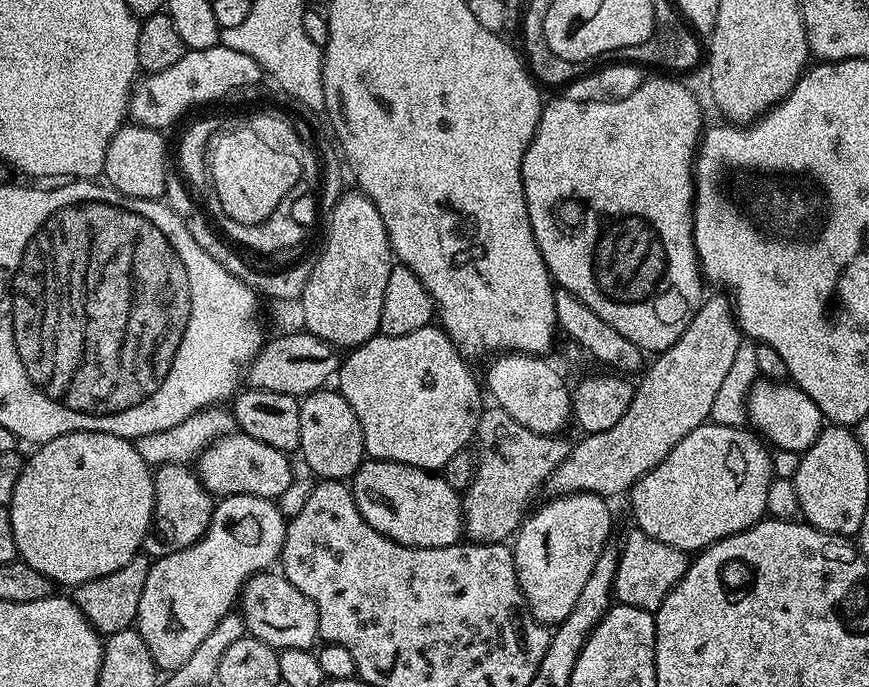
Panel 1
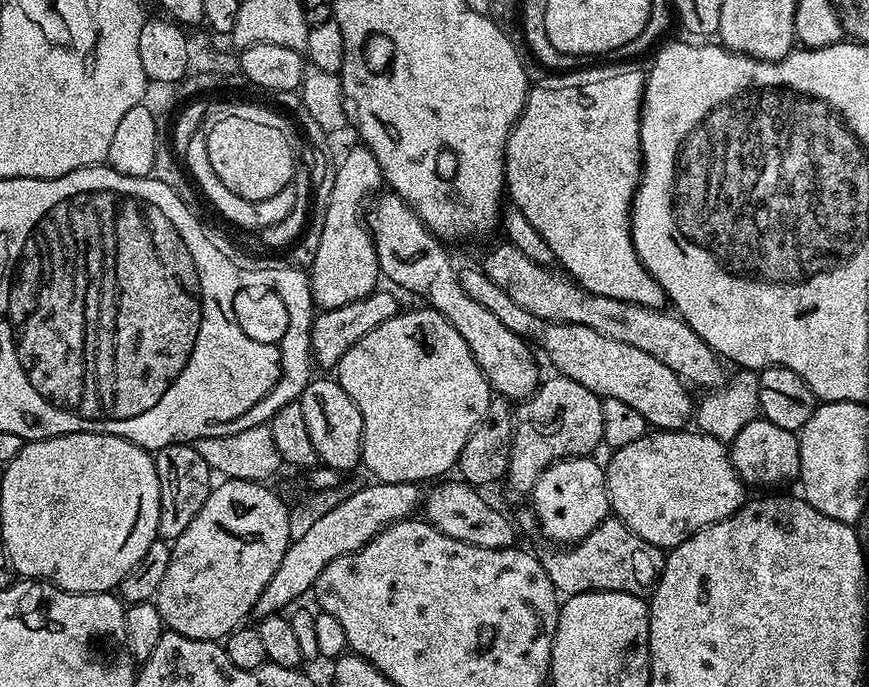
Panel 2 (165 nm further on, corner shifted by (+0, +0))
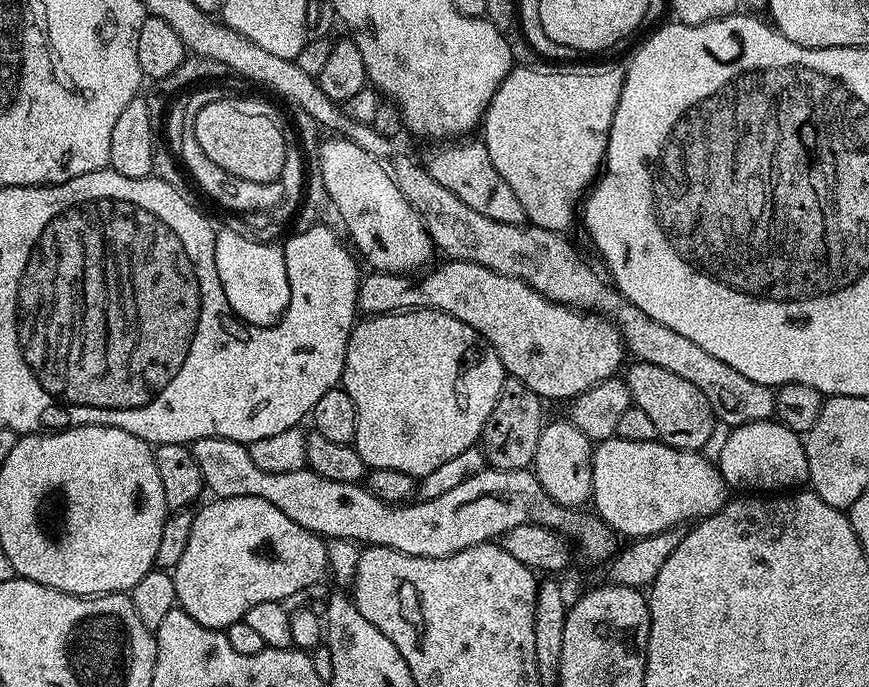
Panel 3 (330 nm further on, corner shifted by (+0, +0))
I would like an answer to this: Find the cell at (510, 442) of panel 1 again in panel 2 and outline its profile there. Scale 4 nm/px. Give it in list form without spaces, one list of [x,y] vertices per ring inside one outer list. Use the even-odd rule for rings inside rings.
[[[552,374],[515,409],[506,484],[516,492],[531,493],[538,478],[555,460],[592,456],[595,448],[603,444],[601,397],[570,378]]]

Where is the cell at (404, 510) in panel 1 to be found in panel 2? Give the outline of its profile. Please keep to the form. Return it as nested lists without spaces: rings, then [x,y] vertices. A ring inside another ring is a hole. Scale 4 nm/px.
[[[452,478],[444,484],[432,497],[422,504],[422,516],[429,524],[450,538],[458,538],[458,542],[466,542],[483,548],[510,548],[517,543],[518,528],[512,524],[491,504],[479,496],[477,489],[471,484]]]

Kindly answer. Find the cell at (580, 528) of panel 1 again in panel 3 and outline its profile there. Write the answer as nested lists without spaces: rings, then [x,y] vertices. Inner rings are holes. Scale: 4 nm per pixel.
[[[549,419],[538,438],[534,471],[542,490],[565,506],[584,506],[592,499],[593,441],[571,419]]]

